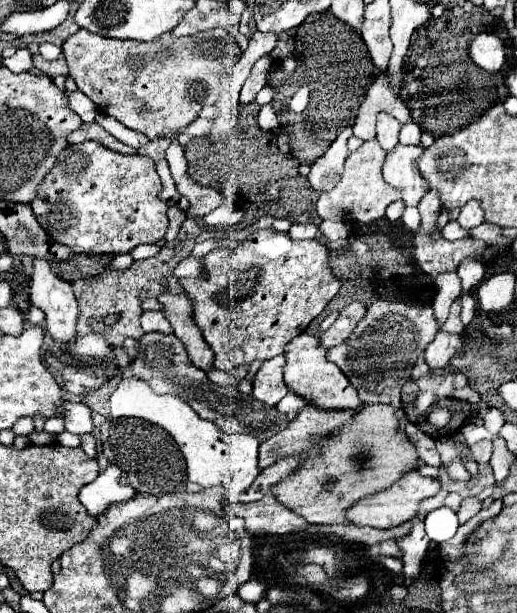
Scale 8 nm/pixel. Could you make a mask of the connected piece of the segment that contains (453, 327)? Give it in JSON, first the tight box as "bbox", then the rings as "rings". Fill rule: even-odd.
{"bbox":[441,301,463,335],"rings":[[[455,301],[453,305],[451,305],[451,309],[449,309],[449,317],[447,317],[447,321],[443,323],[443,327],[441,327],[441,331],[445,331],[445,333],[453,333],[453,335],[457,335],[457,333],[463,333],[463,323],[461,323],[461,319],[459,319],[459,303]]]}

